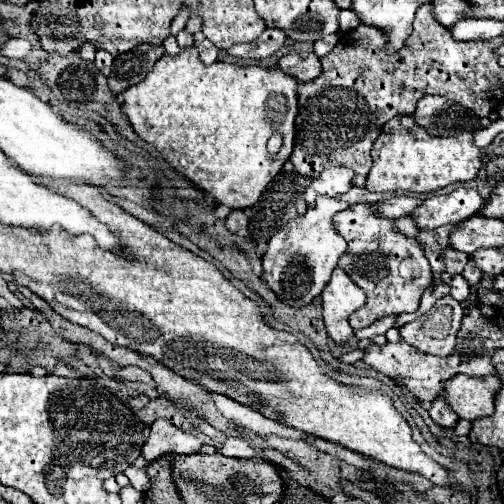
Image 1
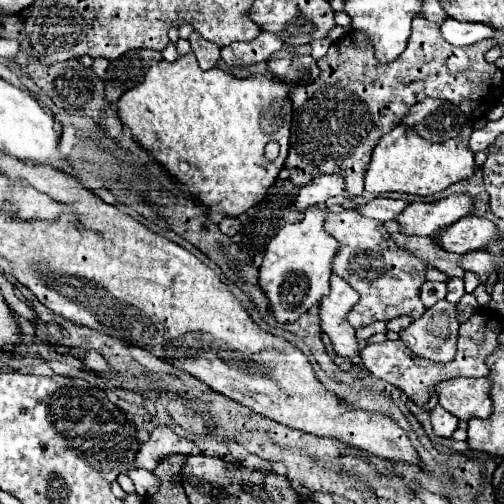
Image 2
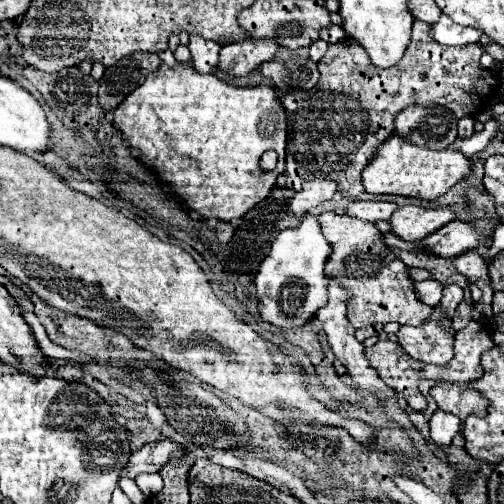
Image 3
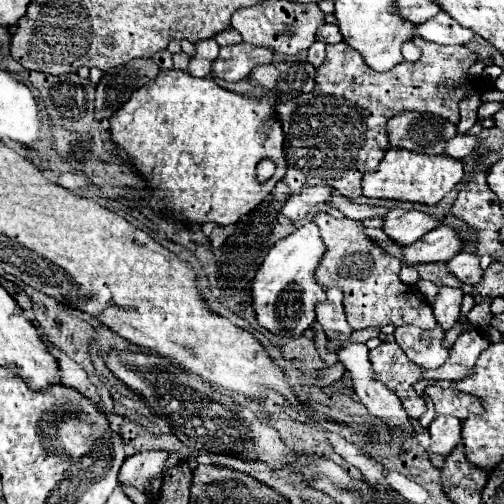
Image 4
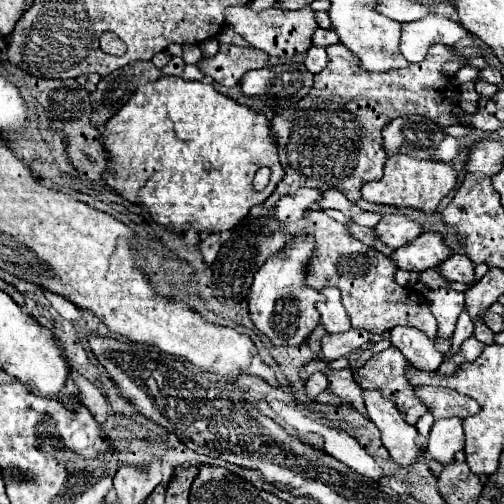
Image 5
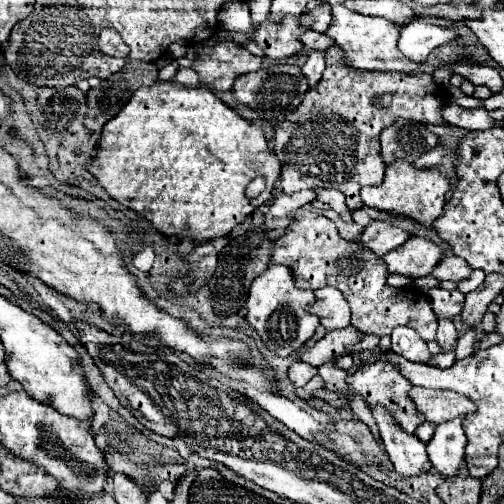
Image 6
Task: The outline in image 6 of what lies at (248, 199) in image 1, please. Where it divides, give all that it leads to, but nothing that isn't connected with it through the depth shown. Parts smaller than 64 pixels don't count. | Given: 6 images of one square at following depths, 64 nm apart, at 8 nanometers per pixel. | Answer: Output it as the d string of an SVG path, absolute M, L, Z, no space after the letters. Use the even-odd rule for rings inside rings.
M156 82L140 88L120 114L104 124L98 150L86 168L110 198L144 216L154 230L176 240L190 238L194 244L228 236L236 224L270 200L274 182L280 176L280 162L270 154L260 126L242 120L212 90L184 88L176 82ZM256 176L266 180L266 188L258 198L248 200L244 190Z

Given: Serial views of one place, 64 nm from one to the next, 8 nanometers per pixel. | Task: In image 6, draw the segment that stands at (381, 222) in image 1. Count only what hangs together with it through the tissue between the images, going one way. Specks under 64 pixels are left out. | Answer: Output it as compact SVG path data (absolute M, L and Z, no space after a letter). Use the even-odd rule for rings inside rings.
M300 210L292 212L290 218L292 218L290 226L284 230L284 234L280 234L274 240L270 266L284 264L292 268L298 288L306 290L318 290L324 286L338 288L352 308L352 326L364 334L388 336L396 326L410 326L426 342L436 338L438 324L430 304L418 304L420 296L410 294L402 288L390 288L386 284L388 270L374 252L362 248L360 244L342 240L338 236L334 222L324 218L322 214Z

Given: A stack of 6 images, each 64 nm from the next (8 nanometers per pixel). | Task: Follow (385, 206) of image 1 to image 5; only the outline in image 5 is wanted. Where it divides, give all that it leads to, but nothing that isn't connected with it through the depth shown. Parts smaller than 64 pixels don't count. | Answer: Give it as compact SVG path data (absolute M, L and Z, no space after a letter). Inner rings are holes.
M334 188L322 192L322 200L318 202L318 208L320 208L320 210L328 210L328 208L340 210L340 212L344 212L344 214L350 216L350 218L362 212L358 206L354 206L352 202L348 202L348 200L344 198L344 194L340 194L340 192L334 190Z

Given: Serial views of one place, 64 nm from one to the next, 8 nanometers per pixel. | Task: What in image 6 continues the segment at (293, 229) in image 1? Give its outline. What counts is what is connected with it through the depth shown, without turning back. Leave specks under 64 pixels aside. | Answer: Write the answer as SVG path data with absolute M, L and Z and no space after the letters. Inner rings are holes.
M270 266L258 276L250 286L250 296L246 302L246 320L260 334L268 350L278 356L290 356L300 350L312 336L318 326L318 318L306 312L308 302L314 302L312 290L296 290L294 276L286 266Z

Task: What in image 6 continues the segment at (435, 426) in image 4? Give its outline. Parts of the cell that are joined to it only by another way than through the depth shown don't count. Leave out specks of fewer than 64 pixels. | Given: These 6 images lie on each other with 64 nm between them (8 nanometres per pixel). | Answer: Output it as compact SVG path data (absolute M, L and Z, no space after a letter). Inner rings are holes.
M454 418L436 426L434 438L428 442L426 452L432 466L442 478L452 478L458 474L464 460L466 434L462 430L462 418Z

